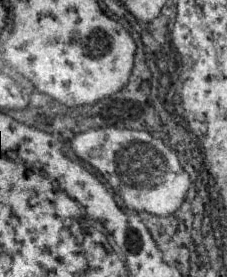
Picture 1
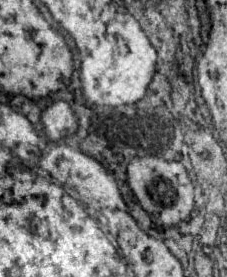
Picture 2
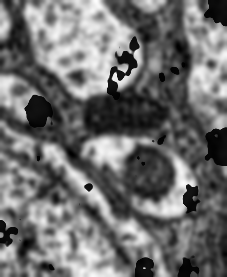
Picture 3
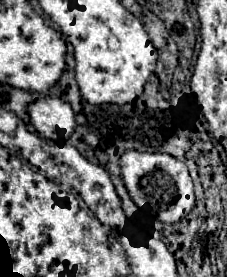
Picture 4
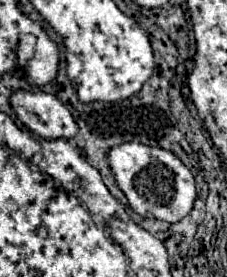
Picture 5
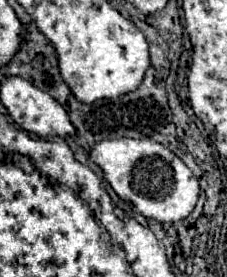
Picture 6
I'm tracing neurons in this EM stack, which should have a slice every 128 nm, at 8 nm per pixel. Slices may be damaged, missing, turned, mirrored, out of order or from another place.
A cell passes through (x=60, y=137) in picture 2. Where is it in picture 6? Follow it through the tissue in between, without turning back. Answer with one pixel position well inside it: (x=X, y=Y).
(x=35, y=111)

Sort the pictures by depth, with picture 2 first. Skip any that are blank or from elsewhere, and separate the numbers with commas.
2, 4, 5, 6, 3, 1

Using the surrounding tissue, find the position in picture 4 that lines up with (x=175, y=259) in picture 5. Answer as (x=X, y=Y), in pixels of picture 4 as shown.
(x=175, y=259)

